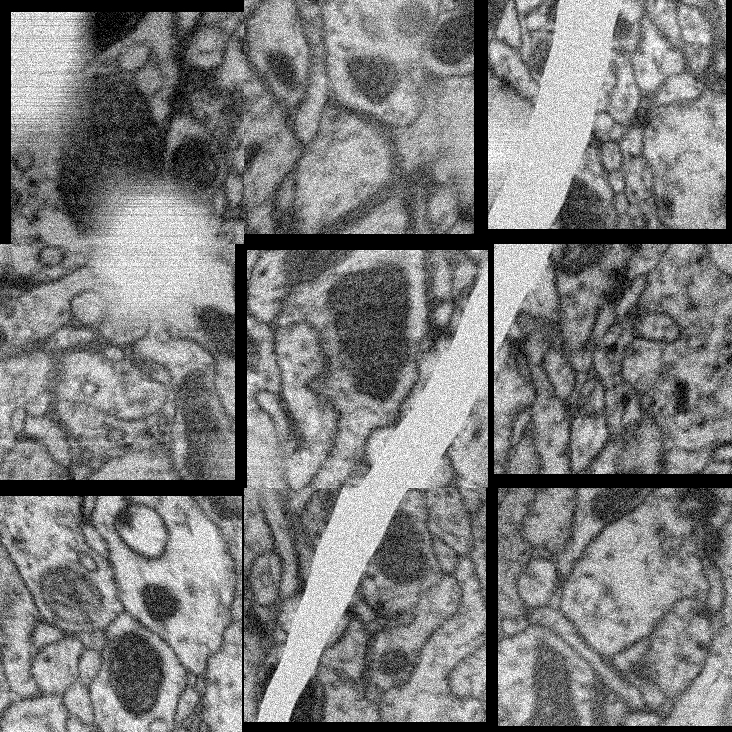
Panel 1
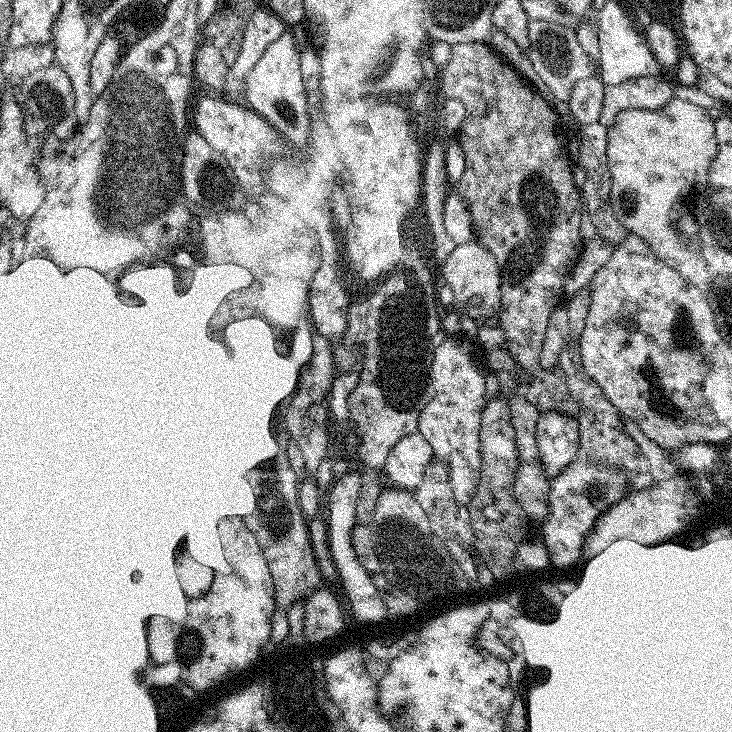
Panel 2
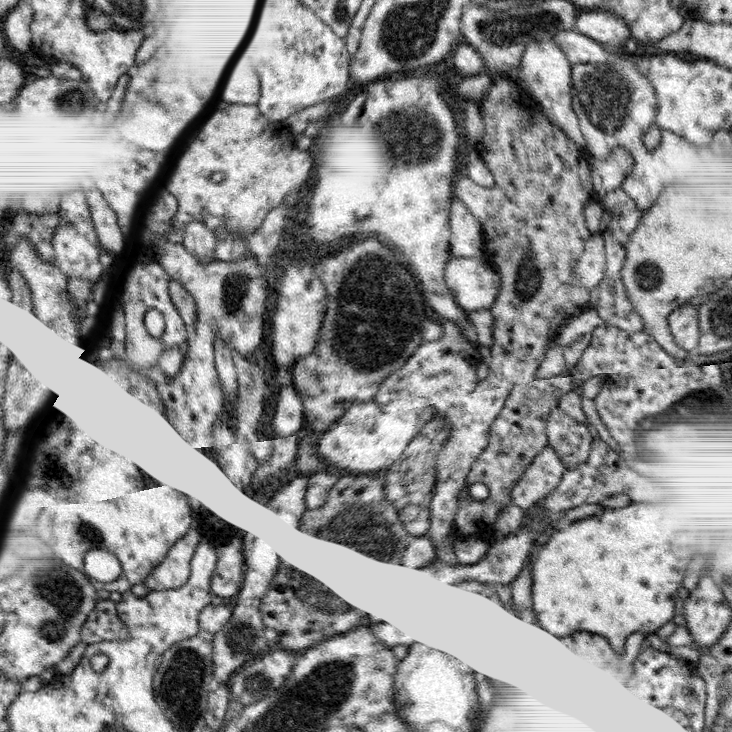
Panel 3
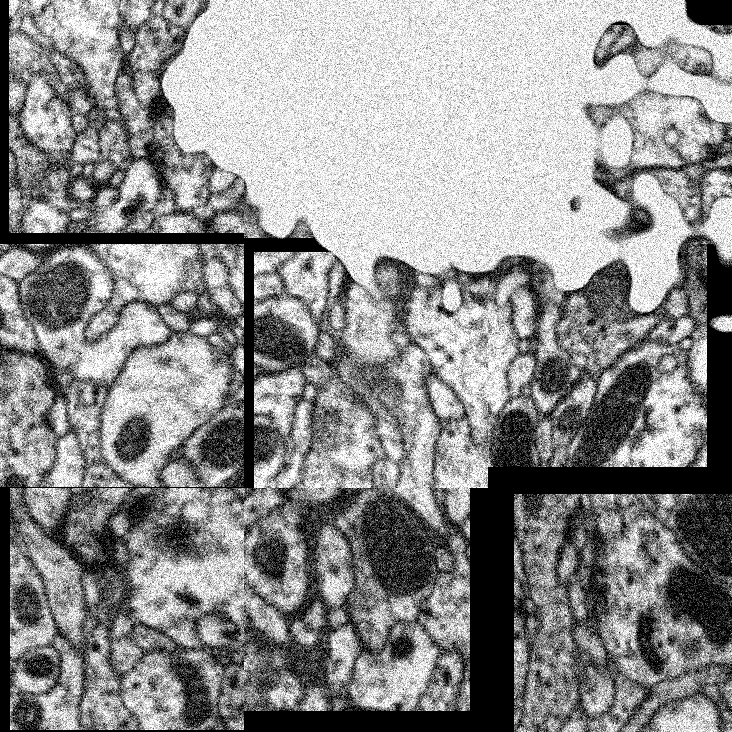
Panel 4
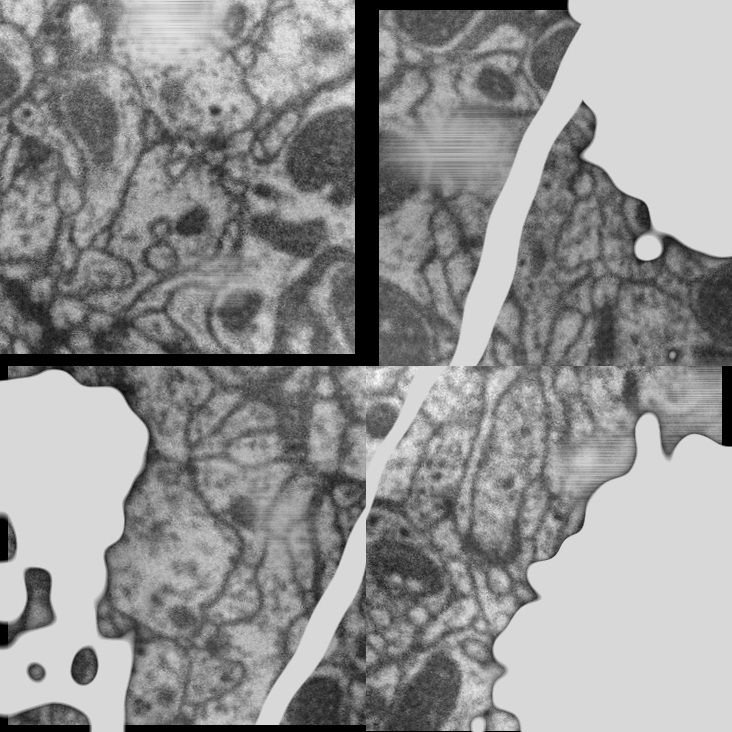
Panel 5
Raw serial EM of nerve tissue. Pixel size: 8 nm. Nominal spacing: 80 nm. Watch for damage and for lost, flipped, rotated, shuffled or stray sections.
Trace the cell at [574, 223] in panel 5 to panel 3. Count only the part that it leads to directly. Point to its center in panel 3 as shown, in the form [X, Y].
[588, 274]

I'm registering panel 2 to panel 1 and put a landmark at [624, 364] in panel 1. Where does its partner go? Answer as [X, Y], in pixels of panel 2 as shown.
[590, 357]

